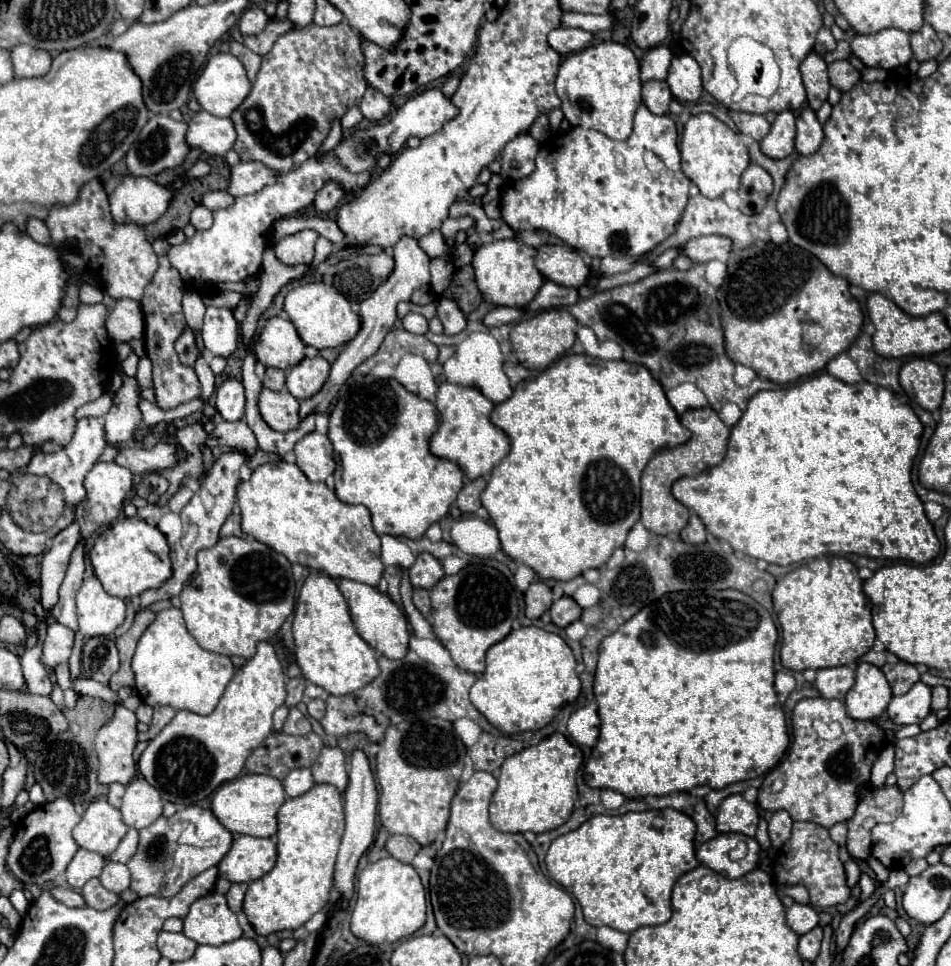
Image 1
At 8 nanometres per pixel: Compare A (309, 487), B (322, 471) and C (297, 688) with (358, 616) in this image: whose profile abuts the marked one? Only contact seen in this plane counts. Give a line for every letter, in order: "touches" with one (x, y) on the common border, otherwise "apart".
A: touches (358, 581)
B: apart
C: apart

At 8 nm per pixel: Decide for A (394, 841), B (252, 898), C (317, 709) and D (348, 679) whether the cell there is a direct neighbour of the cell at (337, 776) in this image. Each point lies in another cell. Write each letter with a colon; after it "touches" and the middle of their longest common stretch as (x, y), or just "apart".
A: apart
B: touches (330, 784)
C: apart
D: apart

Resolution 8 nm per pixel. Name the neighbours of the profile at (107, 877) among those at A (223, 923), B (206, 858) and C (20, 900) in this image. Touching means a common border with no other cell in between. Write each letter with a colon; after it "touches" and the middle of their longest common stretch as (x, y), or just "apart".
A: apart
B: touches (129, 875)
C: apart

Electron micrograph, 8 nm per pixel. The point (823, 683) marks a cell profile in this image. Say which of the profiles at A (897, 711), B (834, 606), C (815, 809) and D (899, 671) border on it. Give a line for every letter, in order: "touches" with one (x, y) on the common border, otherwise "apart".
A: apart
B: touches (833, 666)
C: touches (831, 698)
D: apart

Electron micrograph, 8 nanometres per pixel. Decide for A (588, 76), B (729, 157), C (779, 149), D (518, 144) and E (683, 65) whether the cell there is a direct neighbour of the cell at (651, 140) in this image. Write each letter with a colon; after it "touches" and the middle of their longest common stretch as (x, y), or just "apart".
A: touches (606, 134)
B: touches (684, 173)
C: apart
D: touches (532, 171)
E: apart

